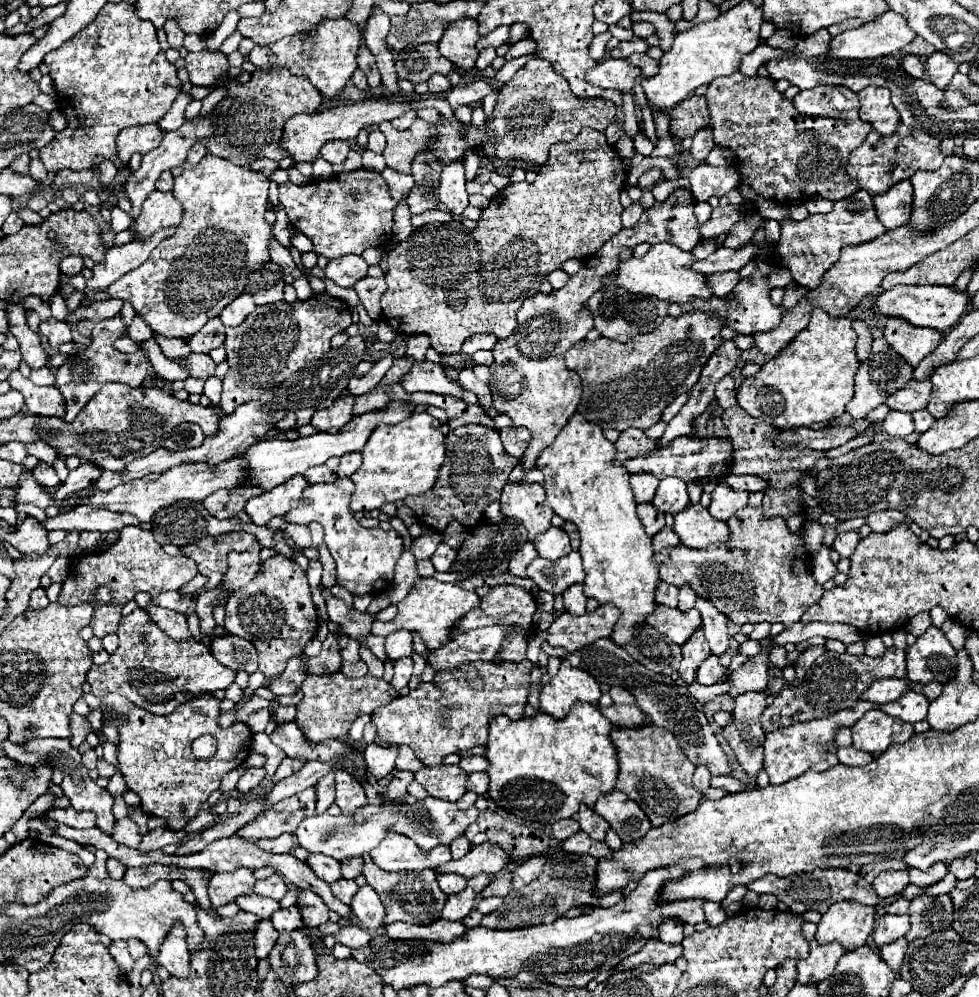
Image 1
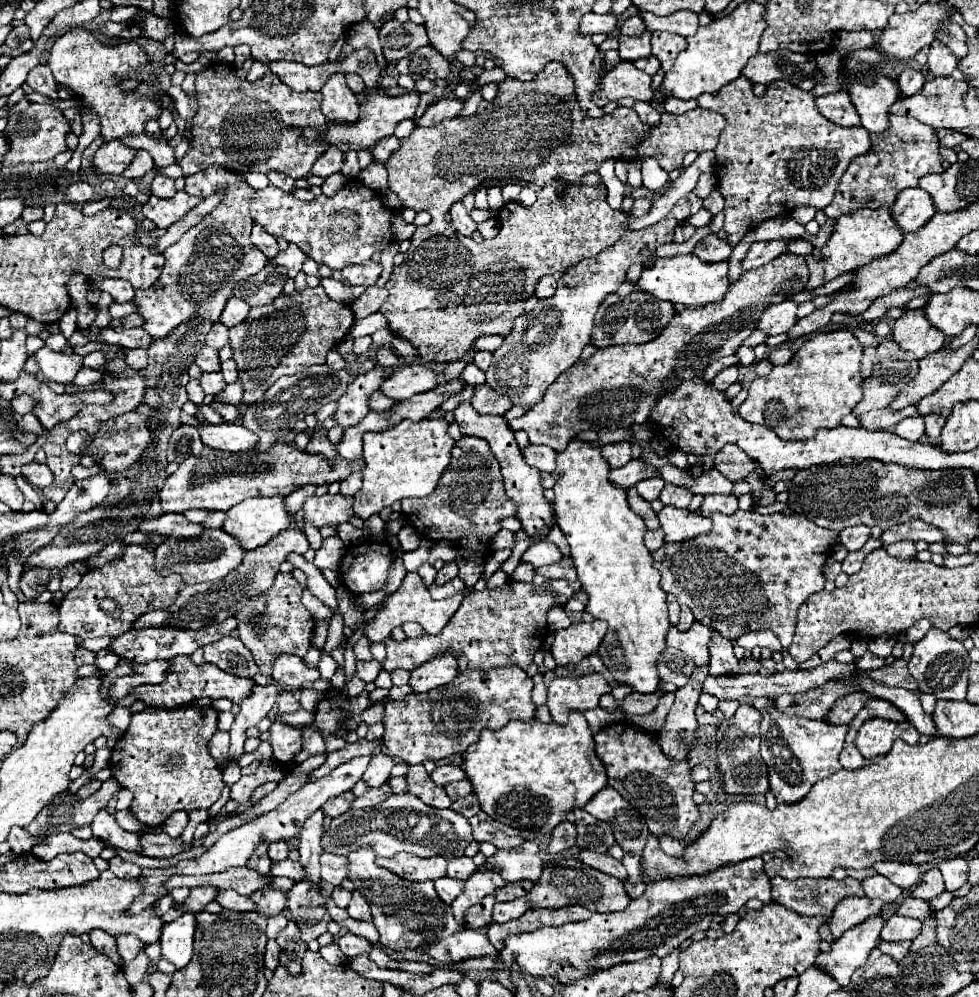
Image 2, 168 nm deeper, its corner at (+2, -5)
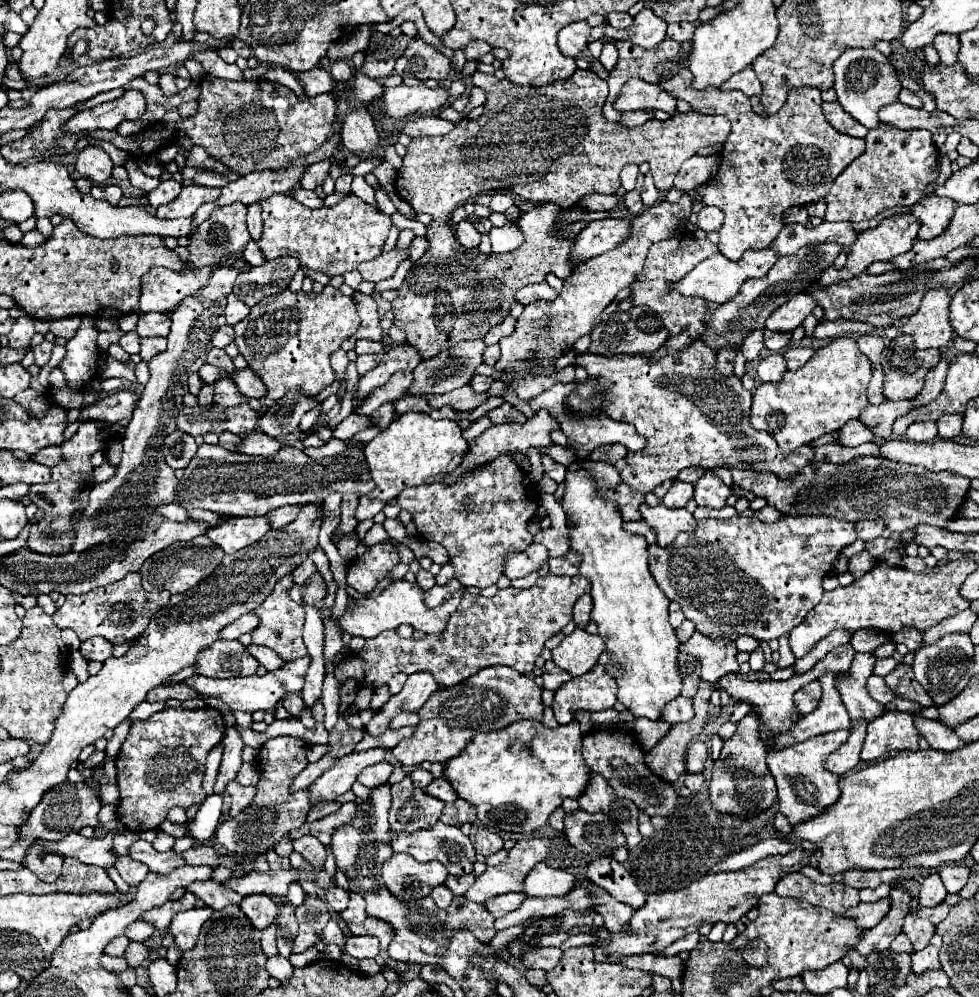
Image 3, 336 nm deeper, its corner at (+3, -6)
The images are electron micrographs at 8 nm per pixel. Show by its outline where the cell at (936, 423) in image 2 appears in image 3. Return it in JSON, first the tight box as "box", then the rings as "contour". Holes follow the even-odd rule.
{"box":[937,415,961,439],"contour":[[[941,415],[937,419],[939,439],[953,439],[961,431],[961,415]]]}

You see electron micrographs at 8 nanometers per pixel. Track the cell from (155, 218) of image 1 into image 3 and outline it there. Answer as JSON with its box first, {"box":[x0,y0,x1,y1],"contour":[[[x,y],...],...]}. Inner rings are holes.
{"box":[155,185,219,219],"contour":[[[185,185],[177,199],[173,199],[167,205],[161,205],[155,209],[155,215],[161,219],[179,219],[179,217],[191,217],[199,205],[207,201],[215,201],[219,197],[219,189],[215,187],[201,187],[201,185]]]}

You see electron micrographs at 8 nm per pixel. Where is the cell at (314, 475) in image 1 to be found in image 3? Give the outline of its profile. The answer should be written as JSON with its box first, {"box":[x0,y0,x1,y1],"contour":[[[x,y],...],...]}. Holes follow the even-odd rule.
{"box":[269,505,301,529],"contour":[[[283,505],[283,507],[279,507],[279,509],[273,509],[273,511],[269,513],[269,517],[273,519],[273,529],[281,529],[281,527],[289,525],[289,523],[297,517],[299,509],[301,509],[301,507],[293,507],[293,505]]]}

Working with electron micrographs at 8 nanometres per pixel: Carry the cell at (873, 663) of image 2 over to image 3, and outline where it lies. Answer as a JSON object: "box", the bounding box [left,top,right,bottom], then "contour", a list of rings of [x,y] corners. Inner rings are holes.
{"box":[873,657,897,677],"contour":[[[893,657],[877,659],[877,661],[875,661],[875,669],[873,669],[873,673],[875,673],[875,675],[879,675],[879,677],[885,677],[889,671],[893,671],[893,669],[895,669],[895,665],[897,665],[897,661],[895,661]]]}

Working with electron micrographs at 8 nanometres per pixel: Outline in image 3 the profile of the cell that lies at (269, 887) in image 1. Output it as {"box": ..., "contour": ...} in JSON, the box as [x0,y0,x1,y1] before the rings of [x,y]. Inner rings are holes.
{"box":[241,895,279,929],"contour":[[[247,895],[241,901],[241,909],[259,929],[269,927],[279,913],[279,905],[269,895]]]}

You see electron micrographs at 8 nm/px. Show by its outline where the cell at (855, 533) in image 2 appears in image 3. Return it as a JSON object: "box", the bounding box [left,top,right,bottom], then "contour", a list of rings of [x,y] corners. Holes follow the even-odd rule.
{"box":[855,519,883,541],"contour":[[[881,519],[879,521],[861,521],[855,525],[855,533],[857,533],[857,539],[861,541],[871,541],[871,539],[877,539],[881,537],[883,533],[883,523]]]}

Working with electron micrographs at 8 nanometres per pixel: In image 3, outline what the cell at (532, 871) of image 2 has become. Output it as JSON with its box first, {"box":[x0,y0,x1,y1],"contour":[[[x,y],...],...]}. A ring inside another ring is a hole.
{"box":[523,863,575,897],"contour":[[[537,863],[523,881],[523,891],[531,897],[565,895],[573,889],[575,877],[563,869],[553,869],[545,863]]]}

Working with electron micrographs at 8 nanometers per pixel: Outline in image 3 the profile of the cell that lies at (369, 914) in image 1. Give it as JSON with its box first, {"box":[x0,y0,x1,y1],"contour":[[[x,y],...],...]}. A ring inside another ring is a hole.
{"box":[341,893,365,923],"contour":[[[351,893],[351,899],[349,899],[349,905],[345,911],[341,911],[341,917],[343,921],[347,923],[363,923],[365,921],[365,899],[357,893]]]}

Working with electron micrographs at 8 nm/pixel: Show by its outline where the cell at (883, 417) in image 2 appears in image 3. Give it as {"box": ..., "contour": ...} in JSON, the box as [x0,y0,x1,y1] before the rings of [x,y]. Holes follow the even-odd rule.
{"box":[839,419,875,447],"contour":[[[851,419],[839,431],[839,443],[845,445],[845,447],[859,447],[863,443],[875,441],[873,437],[875,437],[873,429],[869,429],[861,419]]]}

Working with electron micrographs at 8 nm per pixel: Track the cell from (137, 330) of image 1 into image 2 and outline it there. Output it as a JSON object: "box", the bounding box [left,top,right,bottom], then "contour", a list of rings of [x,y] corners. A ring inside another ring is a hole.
{"box":[124,350,148,370],"contour":[[[128,350],[124,362],[128,362],[128,366],[134,370],[144,370],[146,362],[148,362],[148,354],[146,354],[146,350]]]}

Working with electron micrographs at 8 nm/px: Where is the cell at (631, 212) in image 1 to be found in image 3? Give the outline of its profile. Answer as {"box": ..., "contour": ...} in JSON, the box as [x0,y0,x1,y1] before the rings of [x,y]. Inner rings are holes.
{"box":[643,173,659,207],"contour":[[[647,173],[645,175],[645,183],[643,183],[643,205],[645,207],[651,207],[651,205],[655,205],[655,201],[659,199],[659,189],[653,185],[653,177],[651,177],[651,173]]]}

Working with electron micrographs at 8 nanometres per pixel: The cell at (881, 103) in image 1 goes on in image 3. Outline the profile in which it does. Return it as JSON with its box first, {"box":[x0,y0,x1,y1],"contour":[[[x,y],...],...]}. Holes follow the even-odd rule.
{"box":[833,47,901,129],"contour":[[[857,47],[857,49],[847,49],[845,55],[841,55],[833,63],[833,73],[835,73],[835,91],[837,91],[837,101],[843,105],[843,109],[857,119],[861,125],[867,129],[877,129],[879,127],[879,109],[885,107],[887,103],[897,101],[897,95],[901,91],[901,83],[897,79],[897,73],[893,65],[889,63],[887,57],[883,57],[877,49],[869,47]]]}

